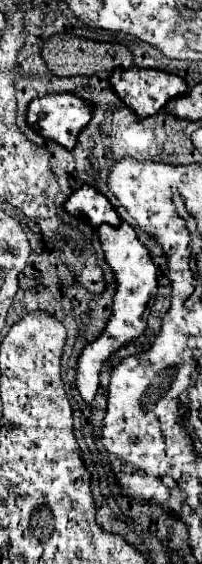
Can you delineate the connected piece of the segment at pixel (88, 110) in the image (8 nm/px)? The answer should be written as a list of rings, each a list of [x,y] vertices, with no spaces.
[[[46,94],[28,106],[28,124],[64,148],[72,150],[80,132],[92,120],[92,102],[76,94]]]

